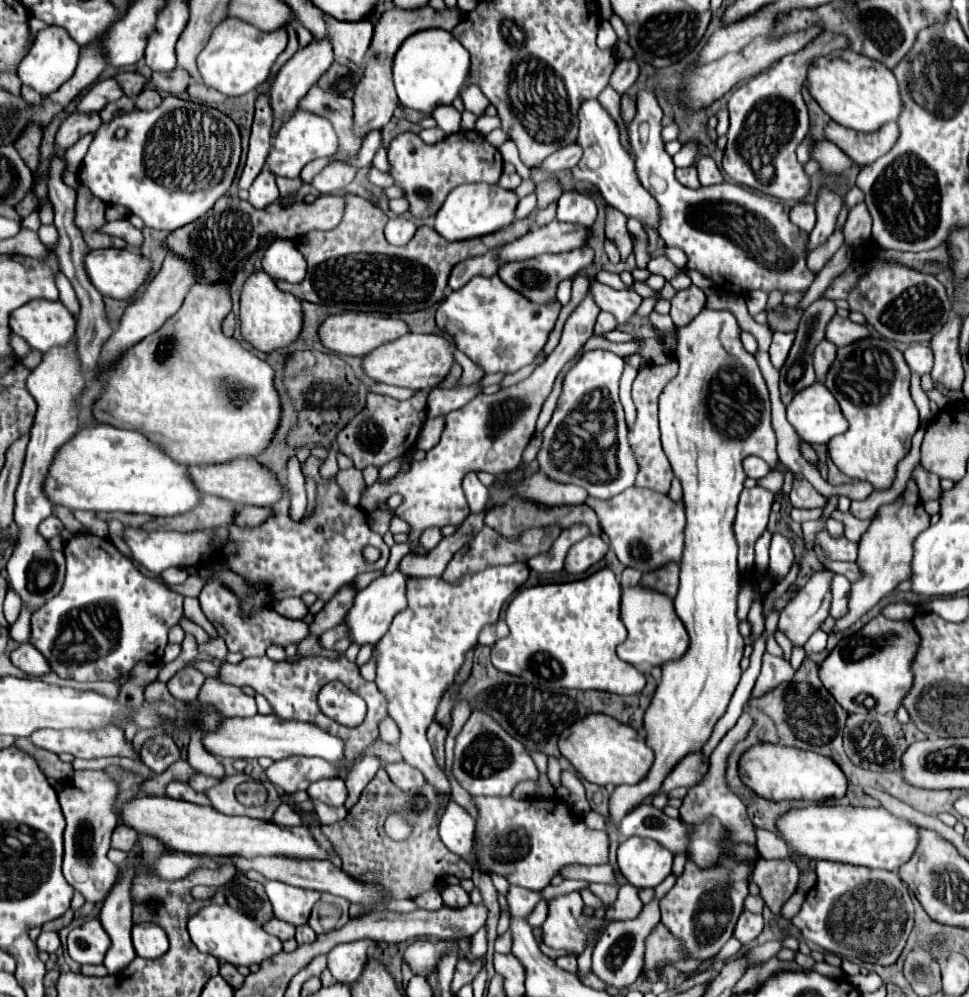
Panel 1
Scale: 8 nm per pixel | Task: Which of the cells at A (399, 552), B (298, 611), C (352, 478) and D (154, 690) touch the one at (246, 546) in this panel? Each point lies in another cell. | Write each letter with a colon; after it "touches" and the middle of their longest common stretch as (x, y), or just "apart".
A: touches (388, 559)
B: touches (285, 598)
C: touches (340, 495)
D: apart

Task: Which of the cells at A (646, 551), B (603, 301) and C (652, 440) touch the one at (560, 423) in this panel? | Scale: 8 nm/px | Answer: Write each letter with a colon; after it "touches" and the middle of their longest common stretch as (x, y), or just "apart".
A: touches (612, 497)
B: apart
C: touches (635, 456)

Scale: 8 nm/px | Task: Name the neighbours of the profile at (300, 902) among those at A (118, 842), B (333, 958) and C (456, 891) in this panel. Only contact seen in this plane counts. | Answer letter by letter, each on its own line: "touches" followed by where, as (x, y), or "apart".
A: apart
B: apart
C: apart

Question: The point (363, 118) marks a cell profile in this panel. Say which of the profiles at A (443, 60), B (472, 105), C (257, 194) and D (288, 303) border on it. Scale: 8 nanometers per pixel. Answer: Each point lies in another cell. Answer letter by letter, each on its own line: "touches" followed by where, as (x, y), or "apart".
A: touches (392, 81)
B: apart
C: apart
D: apart

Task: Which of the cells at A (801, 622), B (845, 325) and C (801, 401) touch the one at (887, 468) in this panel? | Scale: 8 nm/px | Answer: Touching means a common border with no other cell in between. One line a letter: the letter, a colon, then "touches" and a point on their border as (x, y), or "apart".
A: apart
B: touches (856, 339)
C: touches (840, 410)

